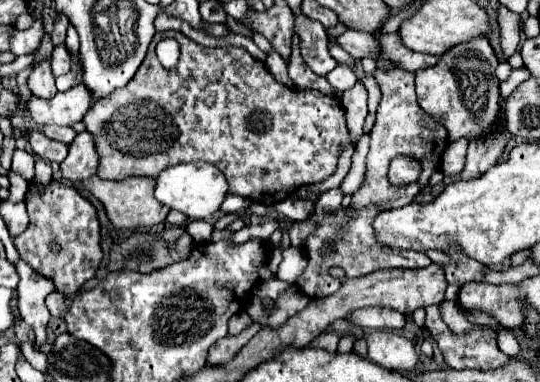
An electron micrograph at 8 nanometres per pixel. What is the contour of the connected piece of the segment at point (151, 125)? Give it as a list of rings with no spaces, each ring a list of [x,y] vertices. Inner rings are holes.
[[[157,32],[149,44],[143,64],[131,82],[125,88],[119,88],[113,94],[97,100],[83,118],[83,124],[97,142],[97,176],[107,180],[157,176],[169,166],[203,160],[211,162],[225,174],[229,182],[229,194],[261,202],[263,190],[263,204],[275,204],[291,196],[301,186],[323,182],[335,174],[341,152],[339,148],[345,148],[349,140],[345,110],[341,110],[333,98],[317,90],[295,90],[281,86],[263,62],[253,60],[243,48],[239,48],[239,54],[227,54],[233,50],[233,46],[205,48],[181,32]],[[163,38],[175,38],[181,48],[179,62],[169,70],[161,66],[155,54],[155,46]]]

